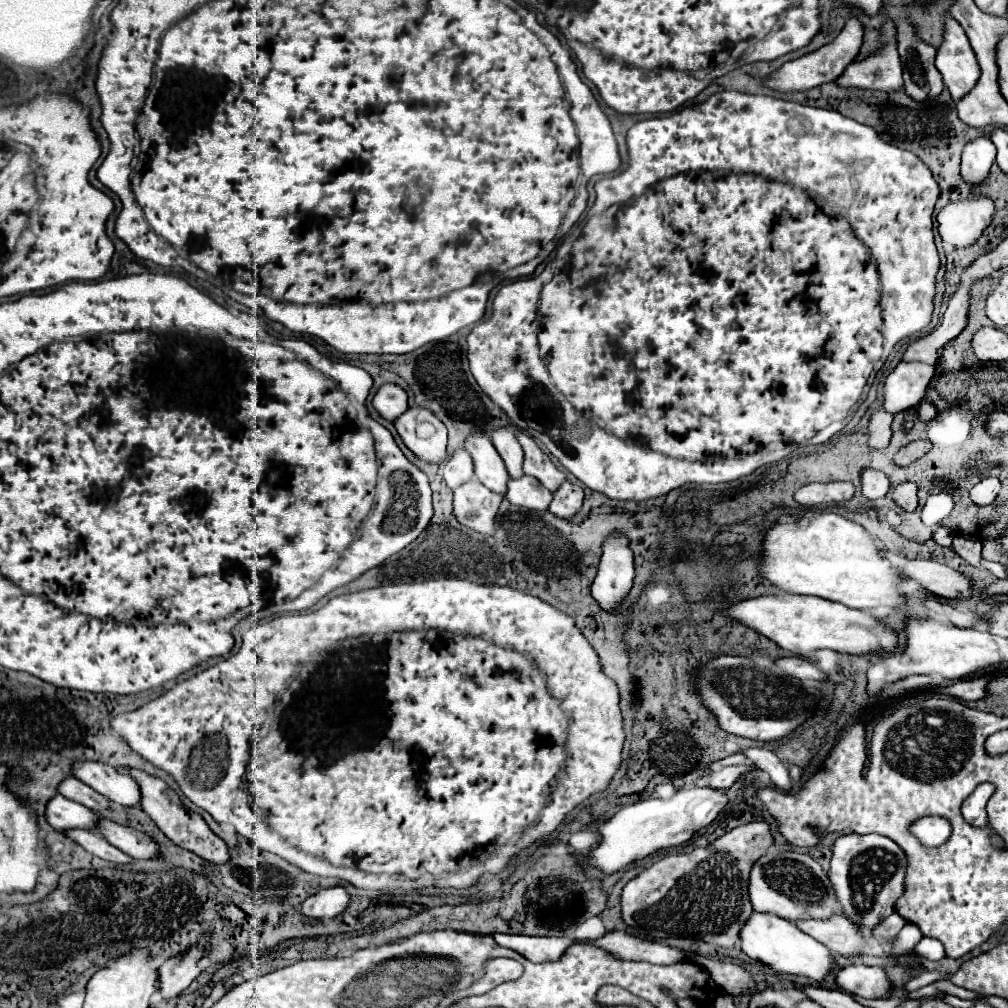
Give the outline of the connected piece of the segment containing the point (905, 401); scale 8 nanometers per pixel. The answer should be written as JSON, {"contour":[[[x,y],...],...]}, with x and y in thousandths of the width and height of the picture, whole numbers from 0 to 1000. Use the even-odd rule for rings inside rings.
{"contour":[[[893,359],[877,379],[877,399],[871,405],[881,411],[891,411],[911,403],[925,373],[927,363],[913,359]]]}

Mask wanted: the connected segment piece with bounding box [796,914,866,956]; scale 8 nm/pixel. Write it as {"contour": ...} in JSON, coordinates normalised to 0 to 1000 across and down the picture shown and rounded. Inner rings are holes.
{"contour":[[[835,907],[823,909],[821,913],[806,913],[806,911],[790,913],[790,917],[796,925],[810,931],[813,937],[819,937],[823,944],[833,948],[851,946],[859,937],[851,921]]]}

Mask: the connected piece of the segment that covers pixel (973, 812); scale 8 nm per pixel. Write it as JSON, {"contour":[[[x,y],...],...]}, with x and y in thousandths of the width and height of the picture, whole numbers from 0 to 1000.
{"contour":[[[972,778],[968,784],[956,794],[954,798],[954,810],[962,819],[968,821],[980,821],[980,812],[978,812],[978,796],[982,794],[986,786],[984,778]]]}

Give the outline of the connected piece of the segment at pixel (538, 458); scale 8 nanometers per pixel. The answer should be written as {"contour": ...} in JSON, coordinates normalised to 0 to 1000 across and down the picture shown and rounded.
{"contour":[[[504,423],[512,429],[512,435],[516,437],[516,442],[520,446],[520,470],[526,470],[530,474],[534,474],[546,488],[550,488],[558,476],[560,470],[548,460],[548,456],[534,444],[534,440],[530,438],[530,435],[526,435],[524,431],[516,431],[512,427],[512,423]]]}

